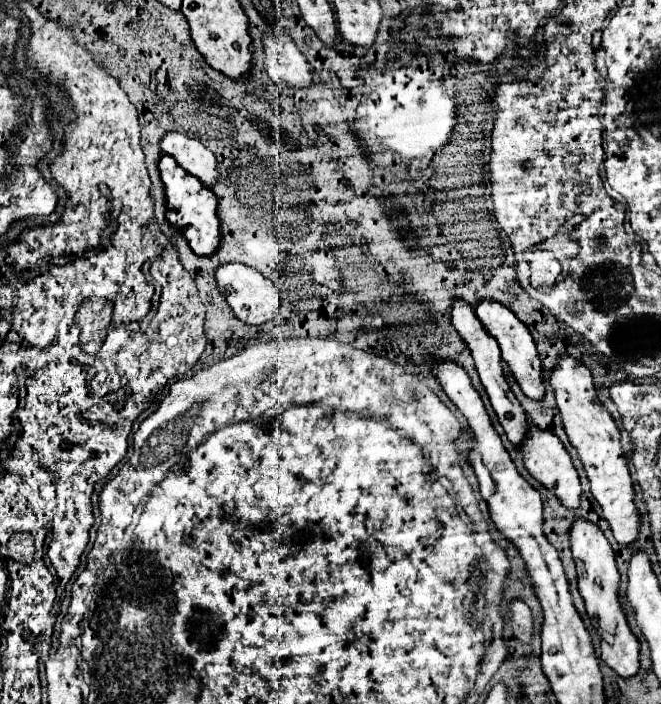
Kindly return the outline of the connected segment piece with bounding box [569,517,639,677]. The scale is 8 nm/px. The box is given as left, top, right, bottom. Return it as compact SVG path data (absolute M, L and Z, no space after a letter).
M577 517L569 531L569 543L573 551L573 559L577 563L579 575L579 591L585 601L587 615L601 635L601 659L621 677L631 677L639 669L639 641L633 637L623 609L617 599L617 585L619 585L619 571L615 565L615 553L605 539L599 525Z

